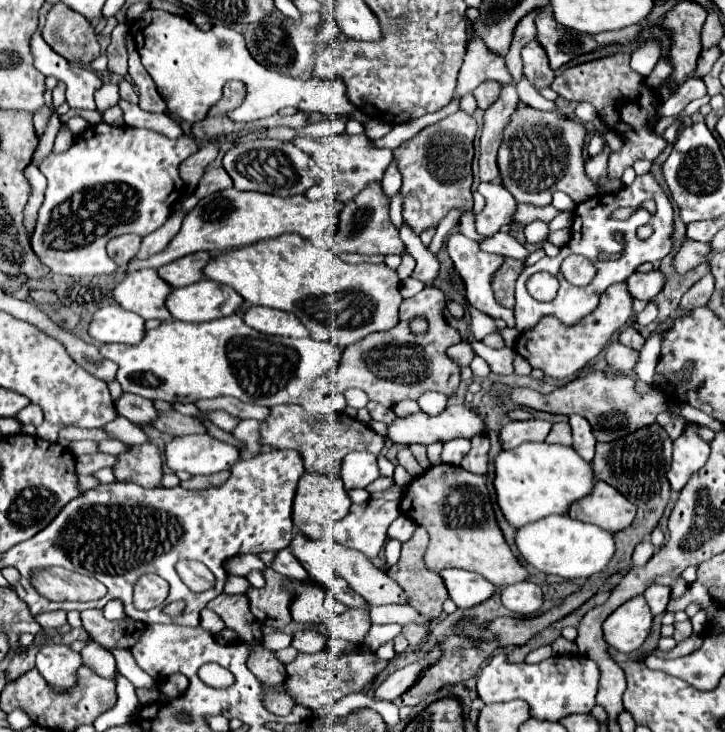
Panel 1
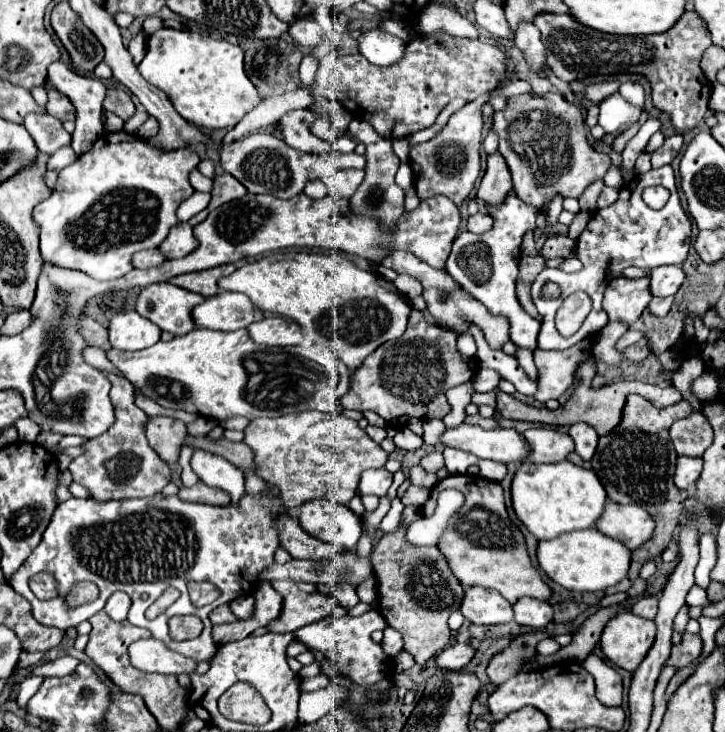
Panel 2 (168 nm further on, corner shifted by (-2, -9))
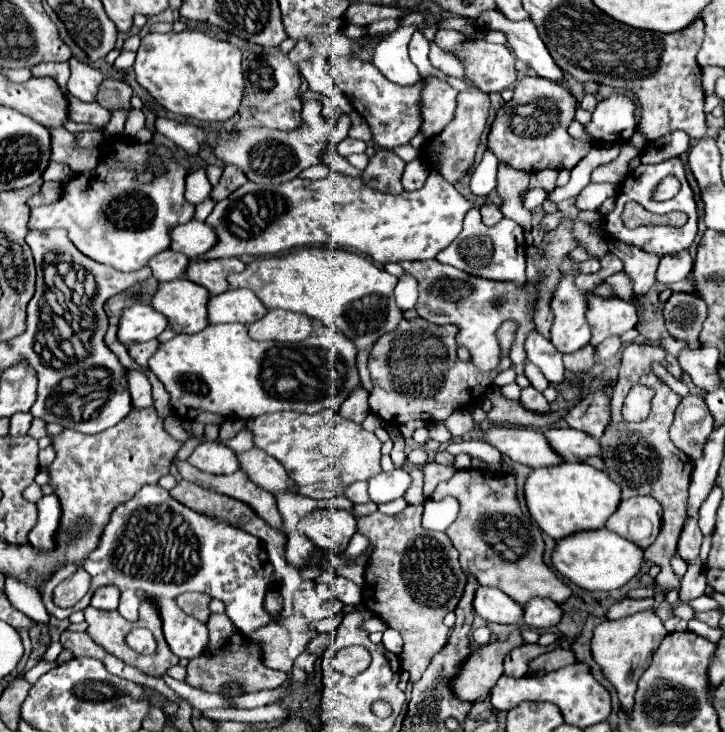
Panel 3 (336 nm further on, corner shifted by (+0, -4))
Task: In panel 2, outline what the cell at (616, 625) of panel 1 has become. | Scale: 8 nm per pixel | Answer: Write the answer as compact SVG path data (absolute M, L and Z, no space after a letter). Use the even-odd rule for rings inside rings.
M627 611L607 623L599 645L607 659L633 673L653 645L653 637L655 623Z

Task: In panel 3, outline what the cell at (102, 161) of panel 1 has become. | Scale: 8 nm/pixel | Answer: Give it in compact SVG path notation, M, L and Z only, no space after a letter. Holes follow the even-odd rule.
M115 142L113 152L103 158L103 162L111 160L147 162L151 152L157 152L161 158L165 158L167 174L155 176L151 184L137 184L133 172L109 170L105 164L101 164L95 172L73 178L63 188L61 200L57 200L55 204L33 208L29 228L35 230L67 228L73 244L85 256L91 256L93 260L109 264L121 272L135 272L147 266L153 256L169 248L171 228L189 222L195 216L195 206L183 198L187 176L185 168L171 160L169 150L165 146L155 144Z

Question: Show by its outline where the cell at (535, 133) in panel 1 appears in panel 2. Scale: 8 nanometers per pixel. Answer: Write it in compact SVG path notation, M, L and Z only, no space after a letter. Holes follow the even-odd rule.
M559 93L527 97L527 109L521 97L511 97L505 109L495 111L493 127L499 135L499 153L505 157L513 175L515 195L537 211L543 211L555 195L579 199L583 191L593 181L603 179L611 167L611 157L607 153L589 147L579 107L571 105ZM511 123L513 129L509 129Z

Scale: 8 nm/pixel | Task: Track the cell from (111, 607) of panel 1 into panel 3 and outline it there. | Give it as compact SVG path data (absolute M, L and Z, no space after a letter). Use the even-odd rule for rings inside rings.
M101 586L95 590L89 604L95 608L103 608L103 610L117 610L119 590L115 586Z

